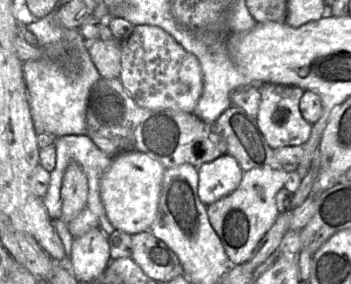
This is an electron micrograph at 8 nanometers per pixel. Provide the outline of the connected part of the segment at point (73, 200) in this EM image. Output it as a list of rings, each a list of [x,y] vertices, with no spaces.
[[[71,162],[63,175],[61,185],[62,214],[65,223],[74,220],[87,206],[87,178],[76,162]]]

